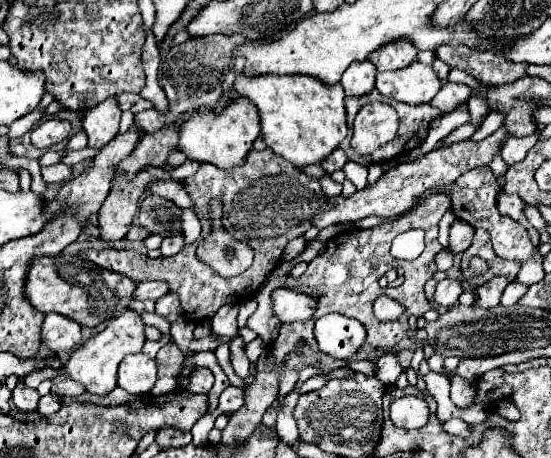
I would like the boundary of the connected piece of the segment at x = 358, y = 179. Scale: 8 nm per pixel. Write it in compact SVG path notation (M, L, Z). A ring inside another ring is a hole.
M349 162L343 172L347 174L347 180L355 184L357 190L362 190L367 186L368 168L355 162Z

